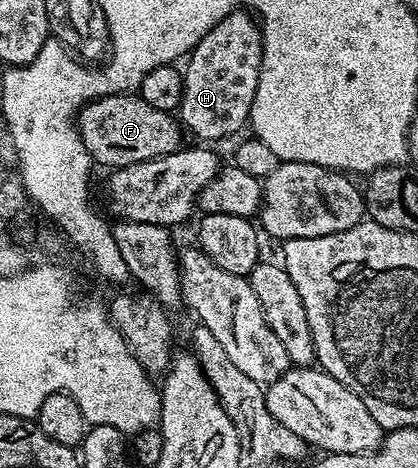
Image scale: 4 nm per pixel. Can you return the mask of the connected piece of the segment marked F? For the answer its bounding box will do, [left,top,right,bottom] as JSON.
[76,95,182,170]

